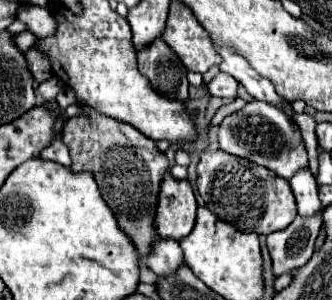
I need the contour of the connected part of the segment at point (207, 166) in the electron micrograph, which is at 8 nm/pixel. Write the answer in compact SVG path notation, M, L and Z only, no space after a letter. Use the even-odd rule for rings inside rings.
M220 149L204 151L200 155L198 193L204 205L216 217L244 233L268 235L288 227L292 223L292 217L296 217L296 201L284 177L274 175L270 169L264 169L262 165L224 153Z

